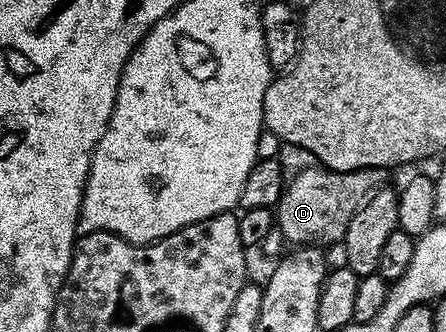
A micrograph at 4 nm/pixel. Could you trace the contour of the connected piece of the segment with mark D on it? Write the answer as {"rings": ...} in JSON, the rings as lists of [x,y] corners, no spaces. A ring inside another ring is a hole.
{"rings":[[[283,144],[278,152],[284,170],[284,190],[276,209],[276,228],[294,246],[341,245],[346,239],[348,222],[368,197],[387,183],[387,169],[361,168],[355,172],[333,172],[312,150]]]}

